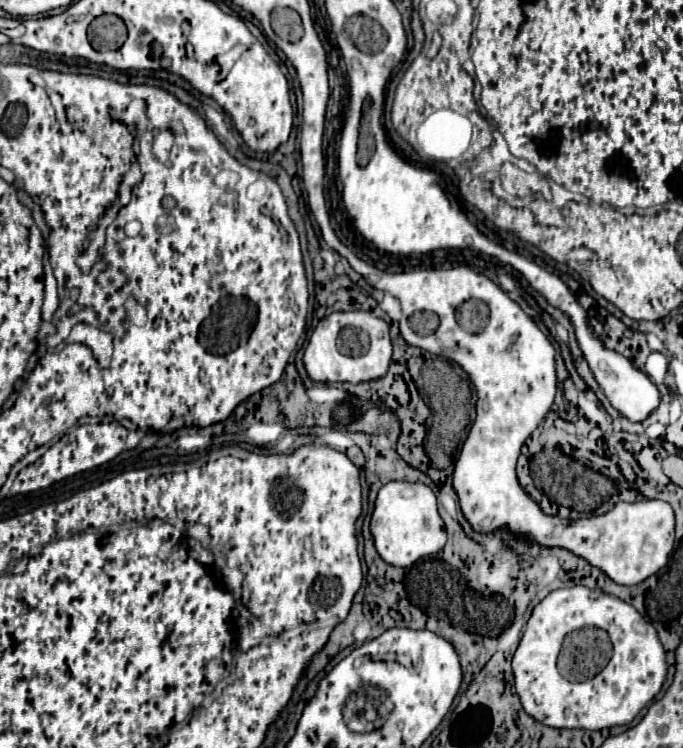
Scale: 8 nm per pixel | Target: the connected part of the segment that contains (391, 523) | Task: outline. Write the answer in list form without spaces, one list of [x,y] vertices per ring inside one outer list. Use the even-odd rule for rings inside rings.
[[[391,481],[379,489],[369,531],[381,559],[393,567],[409,567],[419,557],[433,555],[445,545],[445,525],[437,513],[435,493],[423,483]]]

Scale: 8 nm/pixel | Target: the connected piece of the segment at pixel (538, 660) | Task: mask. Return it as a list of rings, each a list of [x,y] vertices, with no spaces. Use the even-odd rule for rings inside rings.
[[[569,587],[555,589],[533,609],[513,655],[513,675],[521,705],[535,721],[555,729],[599,731],[631,723],[651,703],[667,677],[667,661],[655,627],[633,605],[601,589]],[[579,627],[605,629],[613,643],[613,655],[599,675],[585,683],[571,683],[559,677],[555,657],[563,637]]]

